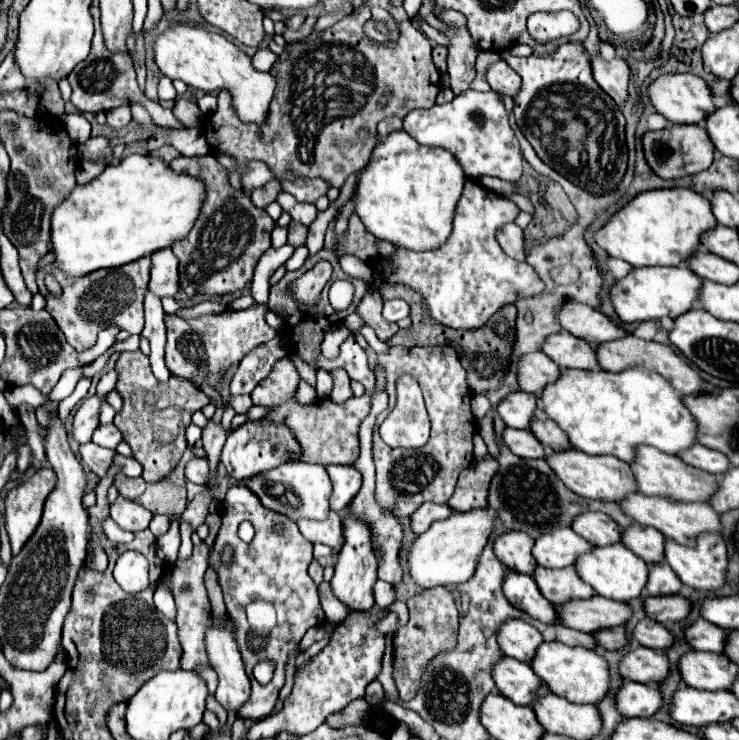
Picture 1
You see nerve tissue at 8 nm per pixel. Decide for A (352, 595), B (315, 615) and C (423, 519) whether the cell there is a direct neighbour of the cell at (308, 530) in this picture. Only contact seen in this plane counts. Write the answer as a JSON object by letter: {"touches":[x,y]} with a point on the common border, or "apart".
{"A":{"touches":[342,534]},"B":{"touches":[303,535]},"C":"apart"}

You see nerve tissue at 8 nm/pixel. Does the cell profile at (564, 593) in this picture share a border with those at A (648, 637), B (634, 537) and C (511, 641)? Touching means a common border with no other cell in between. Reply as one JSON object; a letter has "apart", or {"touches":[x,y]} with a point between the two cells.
{"A":"apart","B":"apart","C":"apart"}

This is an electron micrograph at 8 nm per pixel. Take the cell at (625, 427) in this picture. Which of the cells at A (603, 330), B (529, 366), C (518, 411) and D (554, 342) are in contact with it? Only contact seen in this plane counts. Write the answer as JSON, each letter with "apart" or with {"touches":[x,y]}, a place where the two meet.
{"A":"apart","B":{"touches":[550,383]},"C":{"touches":[537,401]},"D":{"touches":[582,369]}}

